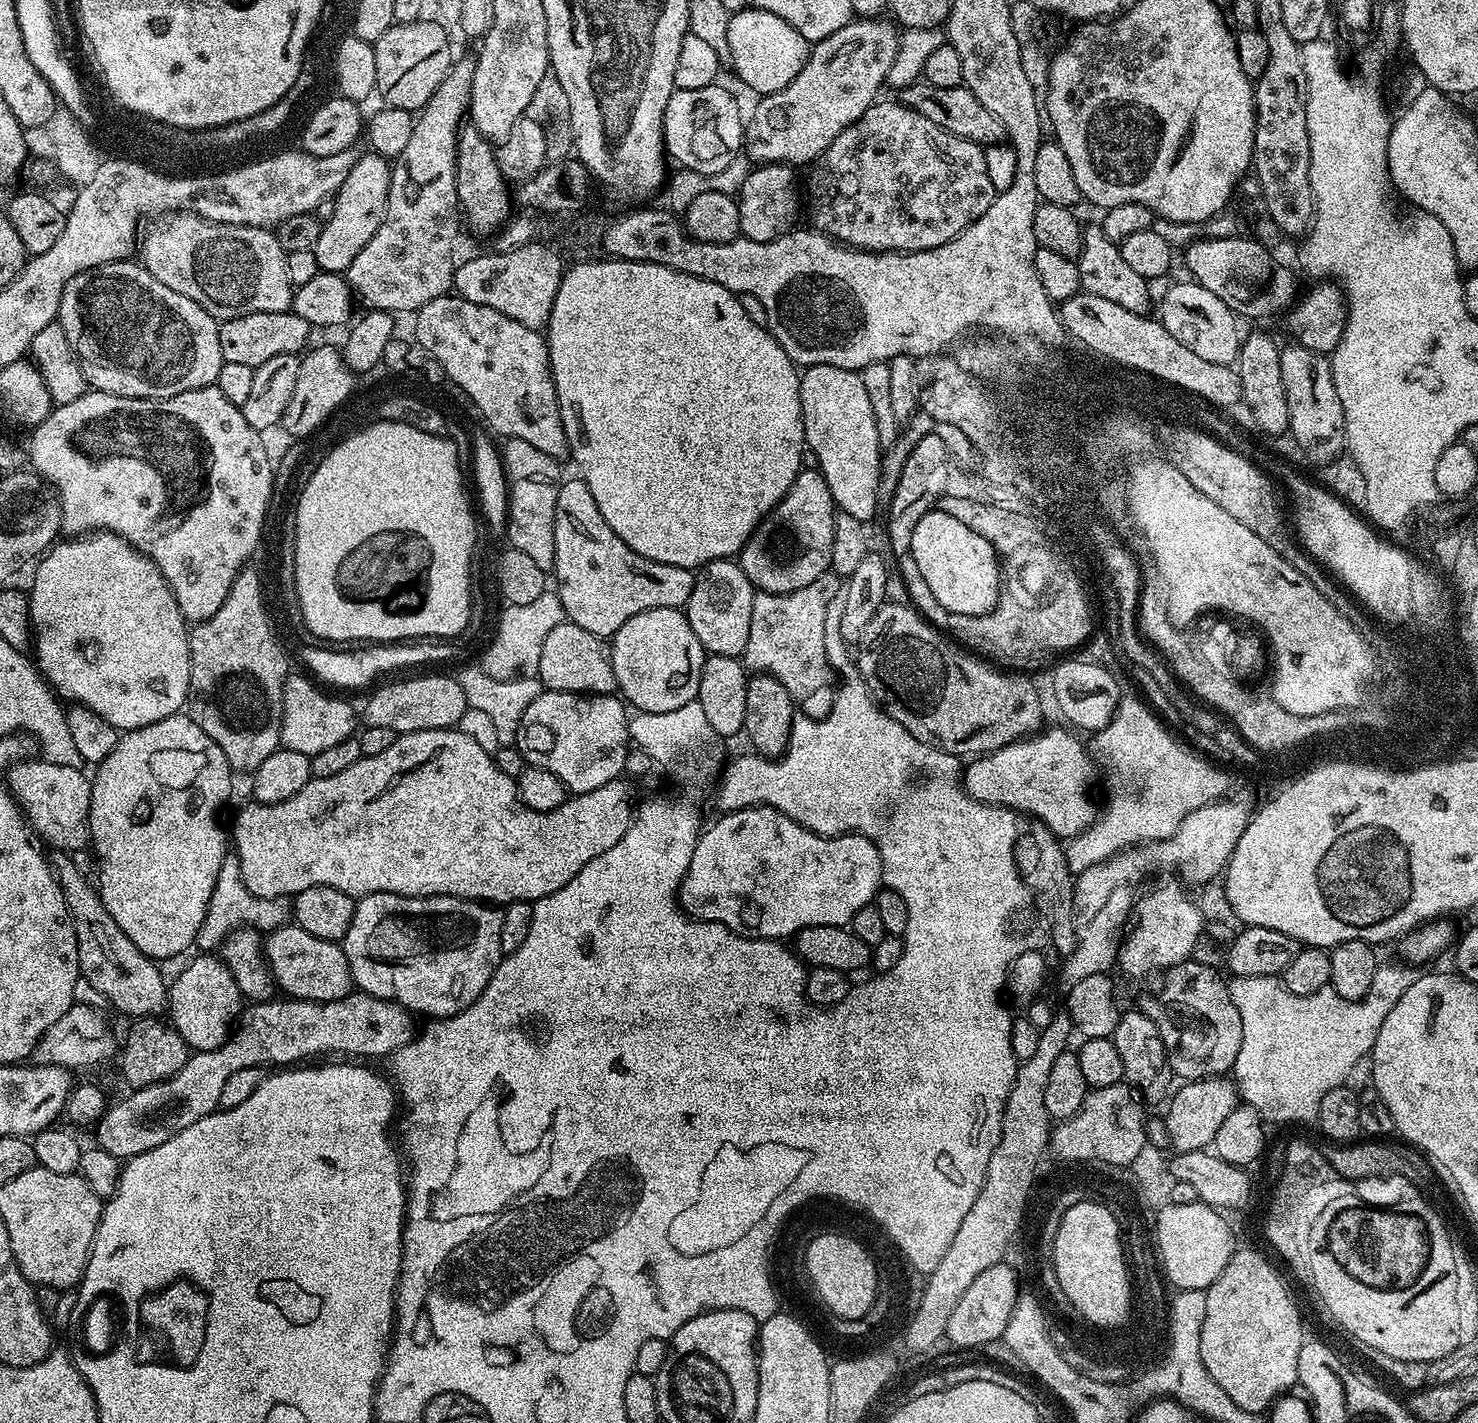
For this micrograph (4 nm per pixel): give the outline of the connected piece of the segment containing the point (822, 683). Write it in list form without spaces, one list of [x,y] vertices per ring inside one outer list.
[[[831,571],[823,572],[810,586],[790,594],[770,594],[757,591],[754,614],[750,614],[750,638],[742,663],[749,673],[774,677],[792,695],[803,715],[821,720],[828,715],[834,699],[834,670],[828,664],[826,646],[828,629],[828,603],[842,588],[841,577]]]

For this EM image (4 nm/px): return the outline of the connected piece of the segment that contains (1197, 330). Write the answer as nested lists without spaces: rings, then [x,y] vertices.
[[[1185,280],[1178,284],[1169,285],[1161,297],[1158,318],[1166,330],[1174,335],[1178,342],[1182,342],[1206,362],[1230,366],[1239,359],[1242,332],[1239,332],[1237,317],[1229,310],[1220,298],[1215,297],[1210,290],[1193,280]]]

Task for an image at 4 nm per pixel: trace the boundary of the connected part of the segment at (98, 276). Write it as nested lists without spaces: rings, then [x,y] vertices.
[[[135,259],[115,260],[82,270],[62,290],[58,323],[66,330],[70,346],[82,366],[89,389],[143,400],[174,398],[186,390],[210,388],[222,370],[222,346],[218,346],[220,324],[191,298],[170,290]]]

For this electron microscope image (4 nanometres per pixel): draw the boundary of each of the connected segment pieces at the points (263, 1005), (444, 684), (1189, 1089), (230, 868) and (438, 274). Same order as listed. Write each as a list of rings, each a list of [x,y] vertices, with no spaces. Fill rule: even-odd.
[[[353,990],[348,993],[346,998],[338,998],[337,1000],[331,1000],[325,1004],[317,1004],[315,1000],[294,1000],[291,998],[269,998],[259,1002],[252,1002],[247,1005],[241,1011],[233,1029],[232,1033],[228,1036],[226,1042],[222,1042],[220,1046],[214,1050],[206,1050],[205,1052],[193,1051],[189,1055],[186,1066],[182,1066],[182,1070],[178,1070],[174,1074],[170,1074],[170,1078],[165,1080],[159,1080],[154,1082],[150,1086],[142,1086],[141,1088],[131,1089],[120,1101],[113,1103],[105,1112],[104,1117],[99,1120],[94,1126],[94,1133],[96,1132],[95,1143],[102,1150],[106,1150],[110,1154],[114,1154],[119,1158],[121,1162],[127,1162],[132,1159],[133,1156],[142,1154],[146,1150],[152,1150],[154,1146],[158,1146],[162,1142],[166,1142],[174,1134],[178,1134],[182,1130],[186,1130],[186,1126],[194,1126],[194,1122],[198,1122],[198,1118],[206,1118],[210,1113],[217,1111],[221,1107],[220,1095],[222,1094],[222,1086],[226,1086],[226,1078],[230,1078],[230,1074],[236,1074],[238,1070],[244,1070],[246,1068],[260,1068],[265,1066],[264,1064],[272,1063],[276,1065],[272,1066],[292,1066],[297,1062],[304,1062],[307,1056],[318,1056],[322,1052],[349,1052],[349,1057],[352,1058],[364,1058],[360,1056],[384,1056],[384,1058],[391,1057],[392,1053],[397,1052],[402,1046],[406,1046],[411,1040],[416,1039],[418,1035],[418,1023],[416,1024],[417,1017],[408,1009],[403,1008],[400,1004],[395,1004],[392,1000],[383,1000],[382,998],[374,998],[370,994],[361,992],[359,990]]]
[[[416,676],[413,680],[400,680],[380,688],[368,700],[364,708],[365,721],[374,726],[387,726],[397,734],[414,730],[457,727],[464,712],[469,711],[466,695],[463,694],[457,677]]]
[[[1222,1075],[1212,1076],[1209,1080],[1189,1080],[1179,1086],[1181,1088],[1177,1087],[1167,1101],[1168,1113],[1164,1112],[1162,1116],[1169,1132],[1171,1147],[1176,1152],[1207,1149],[1212,1143],[1214,1134],[1218,1134],[1222,1127],[1222,1121],[1236,1108],[1238,1103],[1236,1081]]]
[[[229,854],[225,856],[224,865],[218,874],[216,889],[206,910],[206,918],[196,935],[195,947],[200,950],[214,950],[236,928],[254,928],[261,933],[267,934],[272,932],[273,929],[281,928],[283,924],[289,923],[289,920],[290,908],[283,899],[262,898],[261,896],[250,894],[250,890],[246,890],[246,882],[242,882],[242,874],[236,857]]]
[[[472,58],[453,63],[430,102],[415,117],[402,154],[395,157],[382,226],[362,246],[346,273],[353,293],[364,299],[365,309],[415,314],[426,302],[434,302],[453,287],[452,255],[462,229],[456,197],[456,138],[466,120],[475,69]]]

